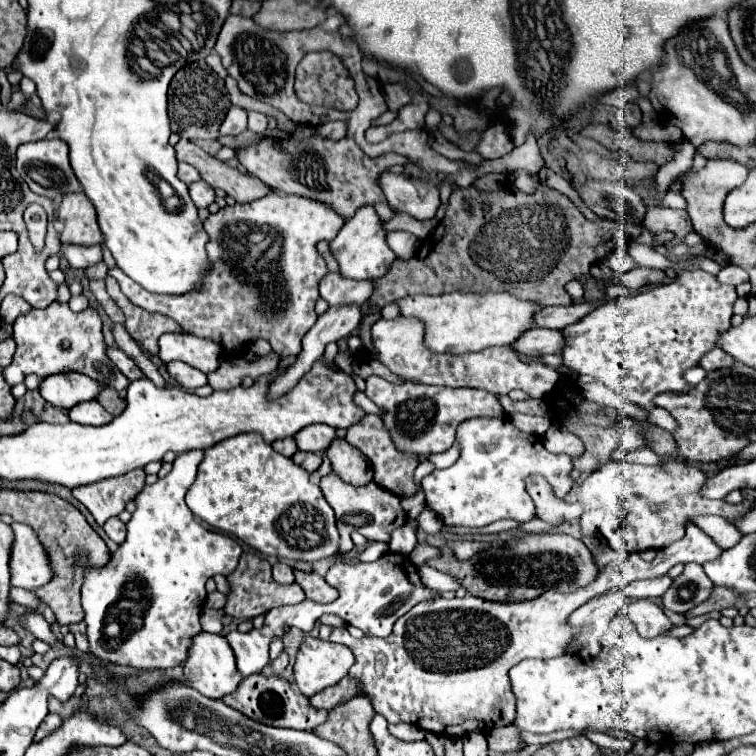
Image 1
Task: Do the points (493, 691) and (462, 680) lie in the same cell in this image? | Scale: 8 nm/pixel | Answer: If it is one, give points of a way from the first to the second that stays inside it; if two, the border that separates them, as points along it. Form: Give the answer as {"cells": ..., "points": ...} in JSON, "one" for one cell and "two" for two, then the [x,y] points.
{"cells":"one","points":[[478,681]]}

